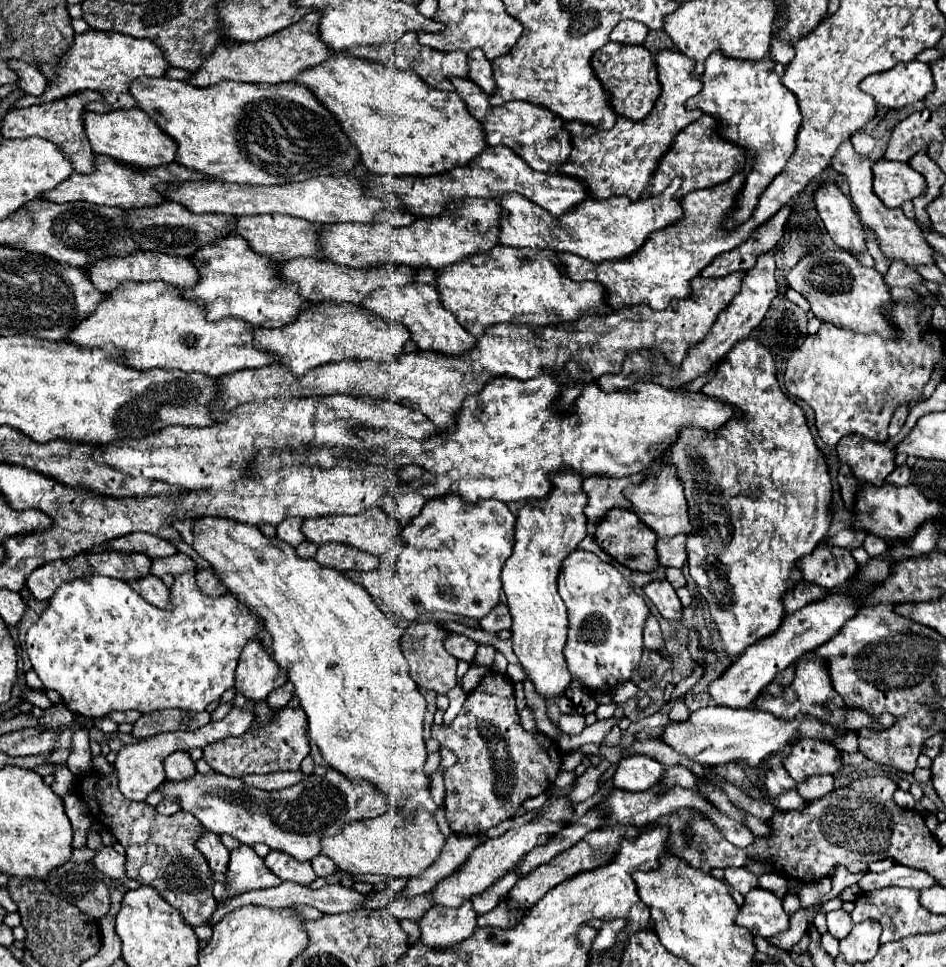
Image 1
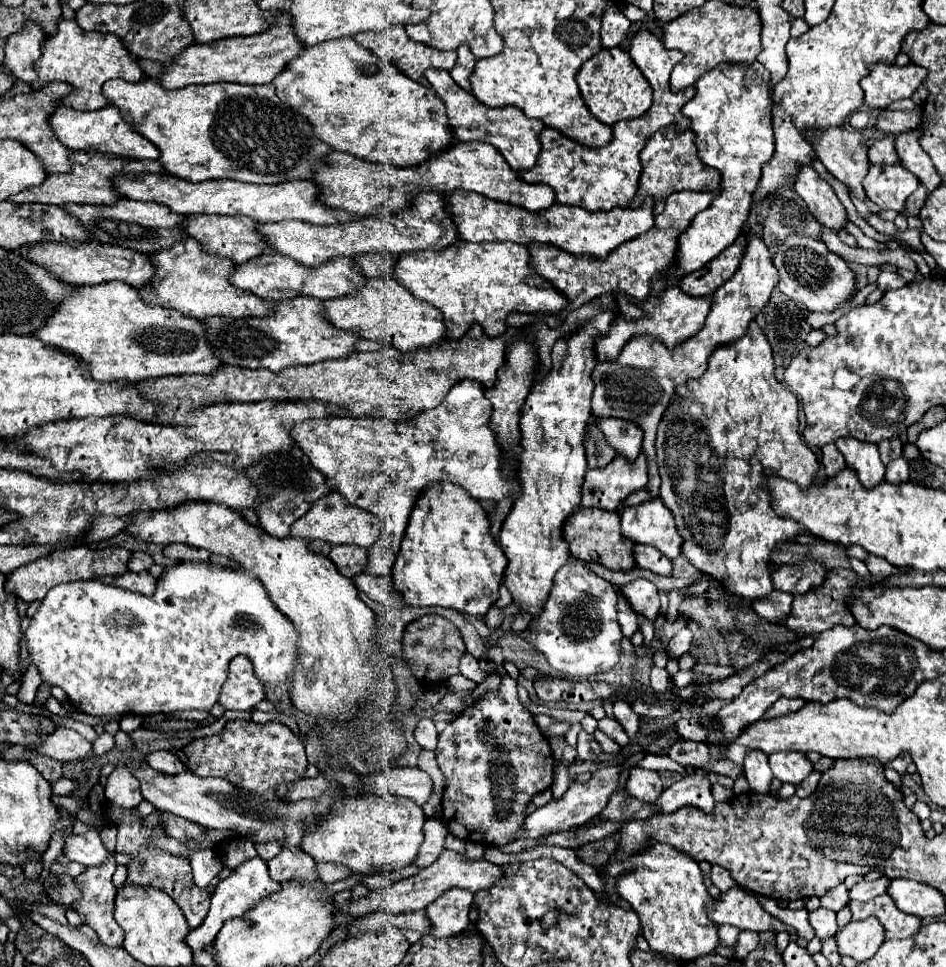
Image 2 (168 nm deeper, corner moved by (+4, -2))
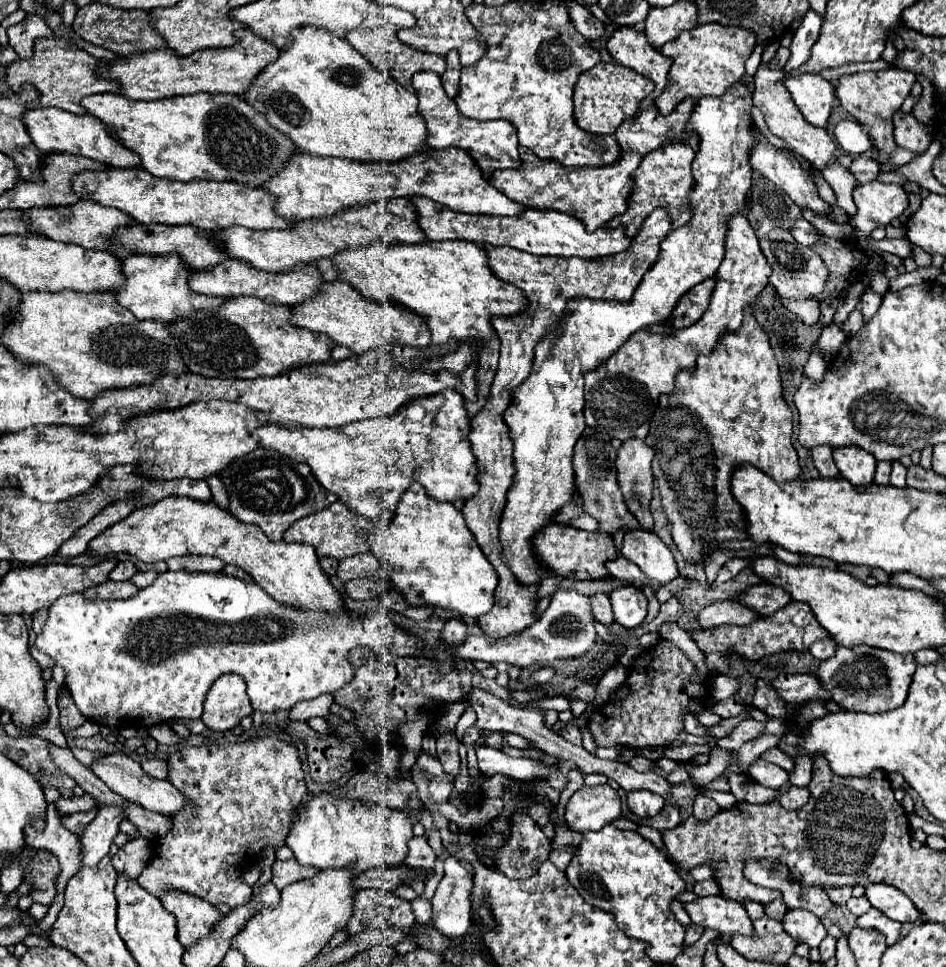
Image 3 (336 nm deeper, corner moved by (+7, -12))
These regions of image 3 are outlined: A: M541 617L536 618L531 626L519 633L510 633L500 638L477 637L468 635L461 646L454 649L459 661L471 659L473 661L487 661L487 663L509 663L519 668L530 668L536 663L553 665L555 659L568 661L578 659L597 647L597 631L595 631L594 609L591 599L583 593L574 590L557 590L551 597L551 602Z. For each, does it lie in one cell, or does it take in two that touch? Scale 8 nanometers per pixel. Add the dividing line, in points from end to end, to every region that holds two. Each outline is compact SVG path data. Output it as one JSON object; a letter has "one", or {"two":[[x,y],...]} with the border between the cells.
{"A":"one"}

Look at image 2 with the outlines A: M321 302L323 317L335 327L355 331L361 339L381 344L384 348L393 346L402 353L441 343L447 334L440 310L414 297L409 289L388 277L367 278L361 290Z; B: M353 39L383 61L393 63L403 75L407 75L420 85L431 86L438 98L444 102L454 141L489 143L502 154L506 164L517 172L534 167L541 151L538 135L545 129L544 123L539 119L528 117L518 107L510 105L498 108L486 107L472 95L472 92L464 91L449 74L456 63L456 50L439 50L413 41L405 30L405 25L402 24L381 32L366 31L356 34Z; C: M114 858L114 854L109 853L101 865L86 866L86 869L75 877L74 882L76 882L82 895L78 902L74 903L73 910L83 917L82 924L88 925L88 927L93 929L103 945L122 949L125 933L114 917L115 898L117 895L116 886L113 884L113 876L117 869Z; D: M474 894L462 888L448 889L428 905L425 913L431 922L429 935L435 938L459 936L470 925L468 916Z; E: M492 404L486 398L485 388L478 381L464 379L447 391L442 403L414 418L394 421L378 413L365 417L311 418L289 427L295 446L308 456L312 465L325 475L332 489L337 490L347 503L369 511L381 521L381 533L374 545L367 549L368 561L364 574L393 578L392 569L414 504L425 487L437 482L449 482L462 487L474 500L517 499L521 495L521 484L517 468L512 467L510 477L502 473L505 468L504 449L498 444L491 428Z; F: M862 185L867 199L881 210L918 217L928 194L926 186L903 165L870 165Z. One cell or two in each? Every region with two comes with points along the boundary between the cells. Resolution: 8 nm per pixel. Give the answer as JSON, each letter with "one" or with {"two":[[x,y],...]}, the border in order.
{"A":"one","B":{"two":[[448,72],[445,69],[430,67],[423,74],[430,85]]},"C":"one","D":"one","E":"one","F":{"two":[[919,182],[917,187],[907,197],[904,211]]}}

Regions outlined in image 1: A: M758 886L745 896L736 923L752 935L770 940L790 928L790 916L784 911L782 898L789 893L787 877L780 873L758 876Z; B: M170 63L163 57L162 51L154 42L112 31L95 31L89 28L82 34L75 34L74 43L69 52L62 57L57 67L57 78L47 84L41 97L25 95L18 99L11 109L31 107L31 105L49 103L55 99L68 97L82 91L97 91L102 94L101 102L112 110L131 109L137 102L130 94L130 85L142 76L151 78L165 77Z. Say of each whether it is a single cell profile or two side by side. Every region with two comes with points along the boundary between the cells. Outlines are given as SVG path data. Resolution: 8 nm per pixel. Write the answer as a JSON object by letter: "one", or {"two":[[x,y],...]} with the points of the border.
{"A":{"two":[[758,886],[773,891],[781,899]]},"B":"one"}

